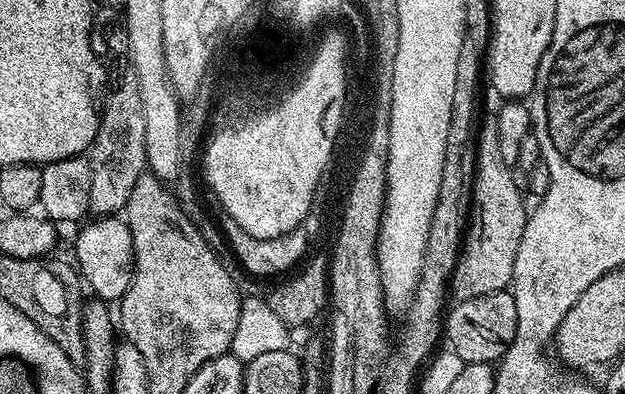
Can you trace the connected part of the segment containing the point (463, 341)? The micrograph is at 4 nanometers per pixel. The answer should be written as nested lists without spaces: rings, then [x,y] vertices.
[[[508,290],[478,296],[456,302],[446,312],[443,324],[444,338],[448,346],[460,355],[464,364],[485,362],[492,364],[503,357],[504,351],[516,337],[517,305],[516,299]]]

